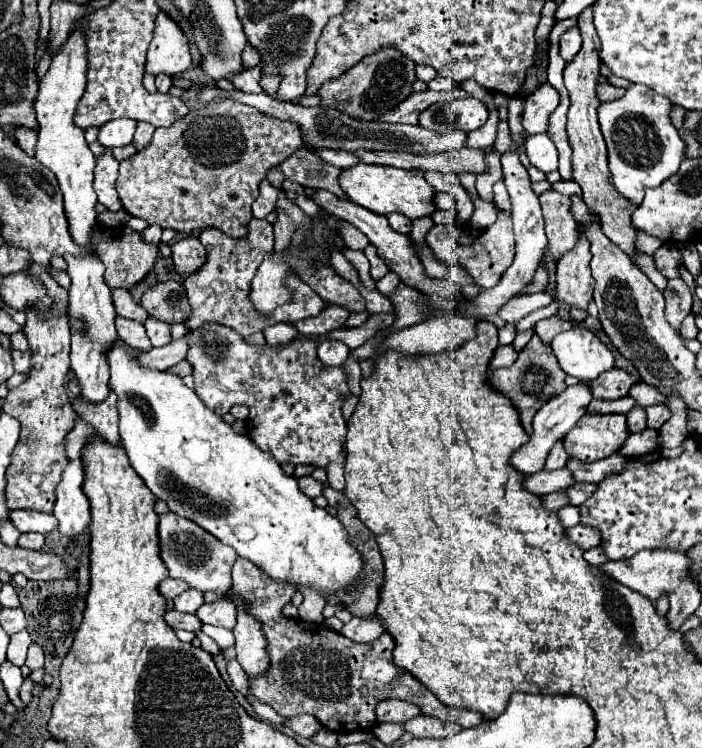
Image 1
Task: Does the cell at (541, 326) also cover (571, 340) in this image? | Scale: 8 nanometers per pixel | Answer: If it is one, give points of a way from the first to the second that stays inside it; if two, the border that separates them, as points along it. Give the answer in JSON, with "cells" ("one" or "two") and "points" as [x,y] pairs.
{"cells":"two","points":[[550,344],[553,341],[553,338],[555,336],[558,336],[558,333],[569,331],[570,329],[573,329],[576,324]]}

